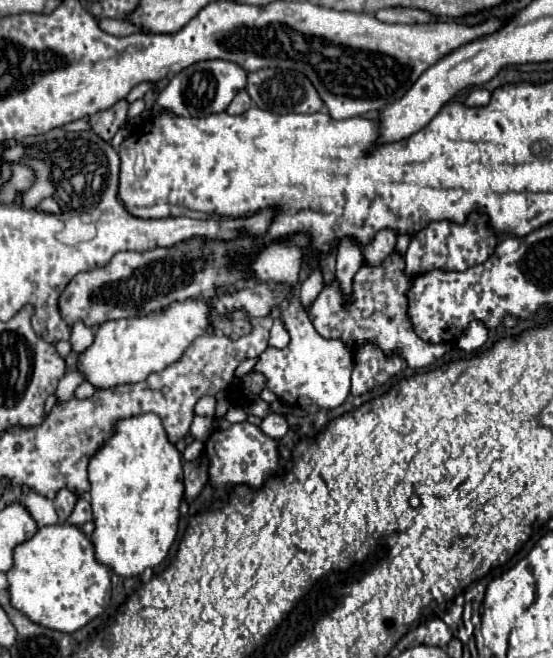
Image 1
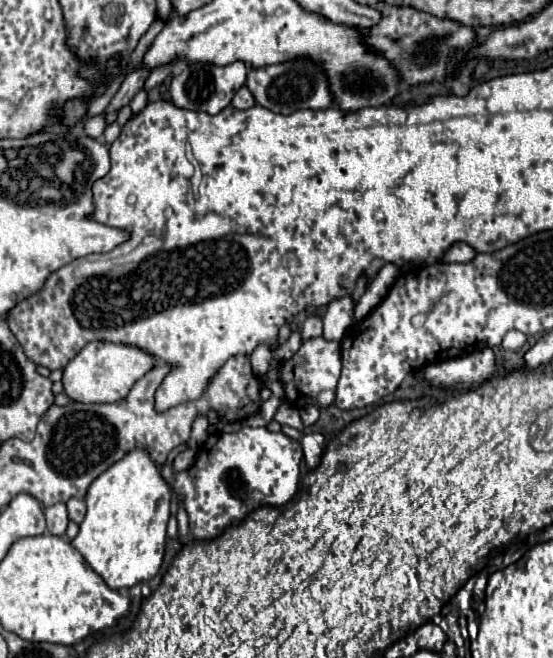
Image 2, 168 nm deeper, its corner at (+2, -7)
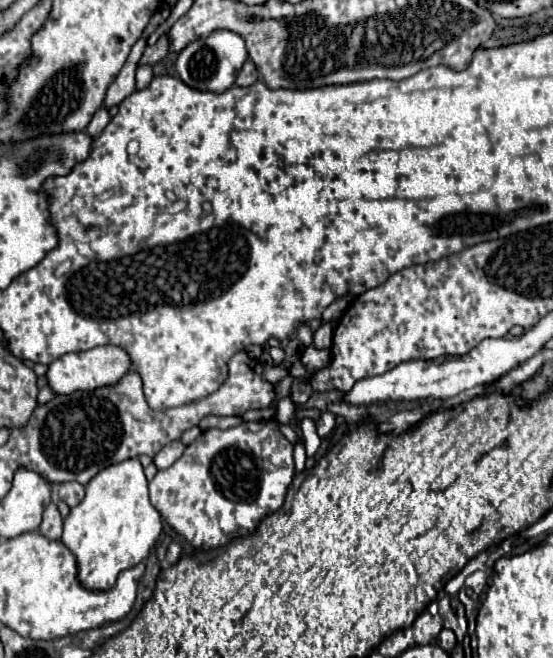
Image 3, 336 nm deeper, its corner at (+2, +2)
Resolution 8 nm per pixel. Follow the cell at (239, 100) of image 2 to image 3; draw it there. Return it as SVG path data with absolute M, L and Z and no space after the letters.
M247 61L247 63L243 65L243 69L241 69L241 73L237 75L235 85L237 85L237 87L249 87L249 85L253 85L257 79L259 79L259 73L257 73L253 61Z

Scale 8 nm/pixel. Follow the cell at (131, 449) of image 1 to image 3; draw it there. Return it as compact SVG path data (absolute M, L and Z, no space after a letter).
M137 457L99 471L85 491L85 499L71 509L63 523L61 541L75 553L79 581L87 589L111 589L121 571L149 557L163 531L161 513L149 501L147 479Z

